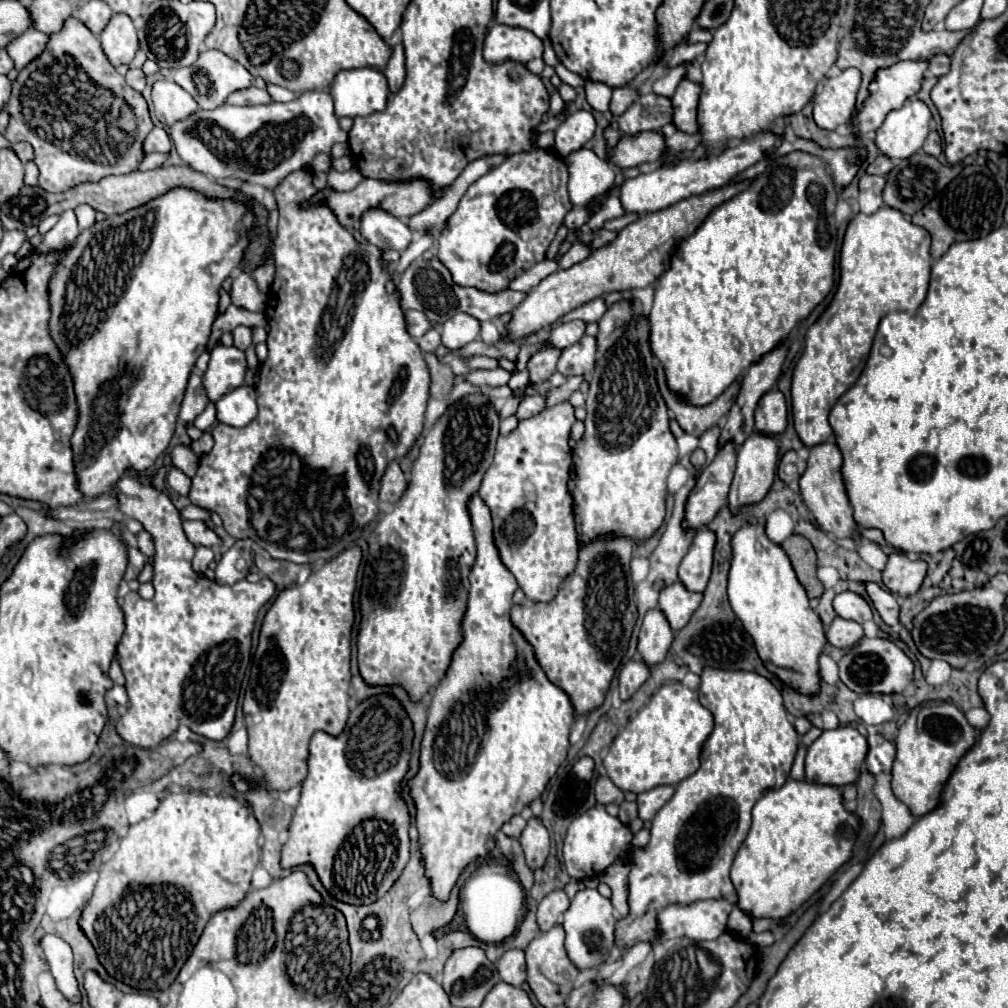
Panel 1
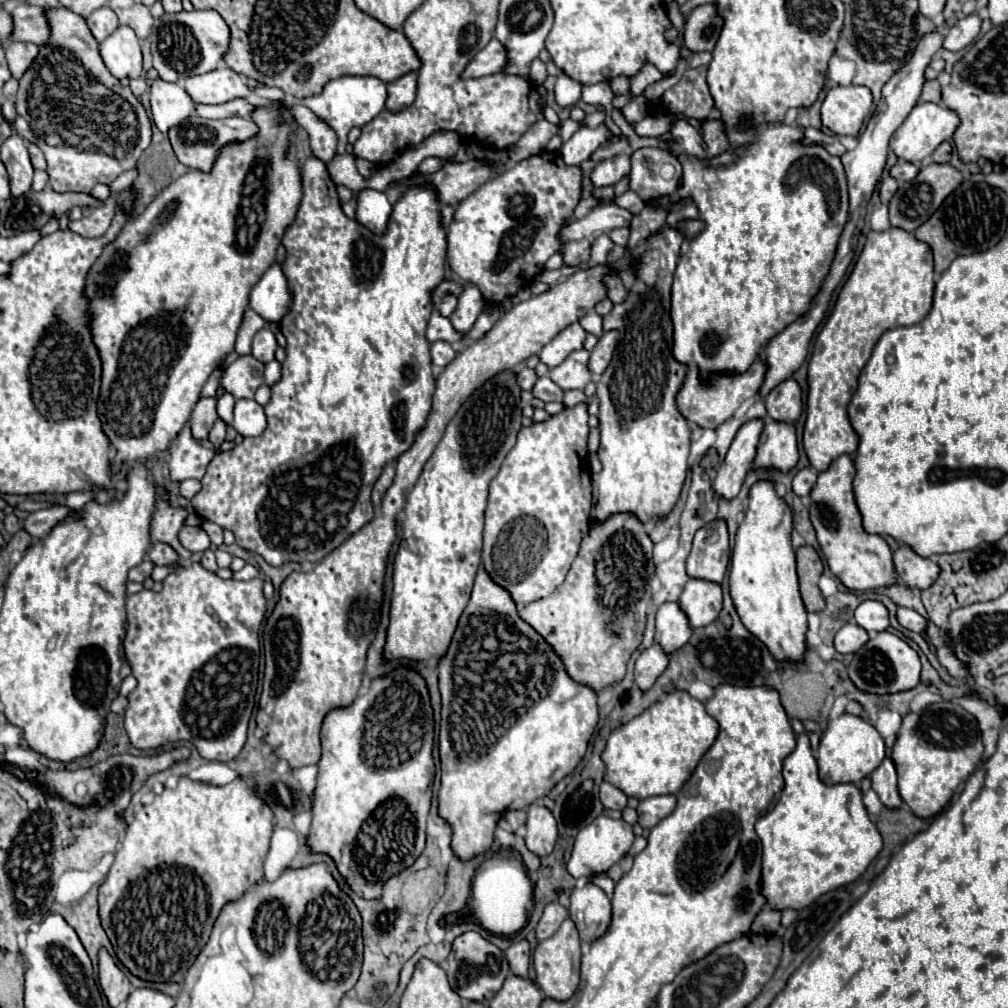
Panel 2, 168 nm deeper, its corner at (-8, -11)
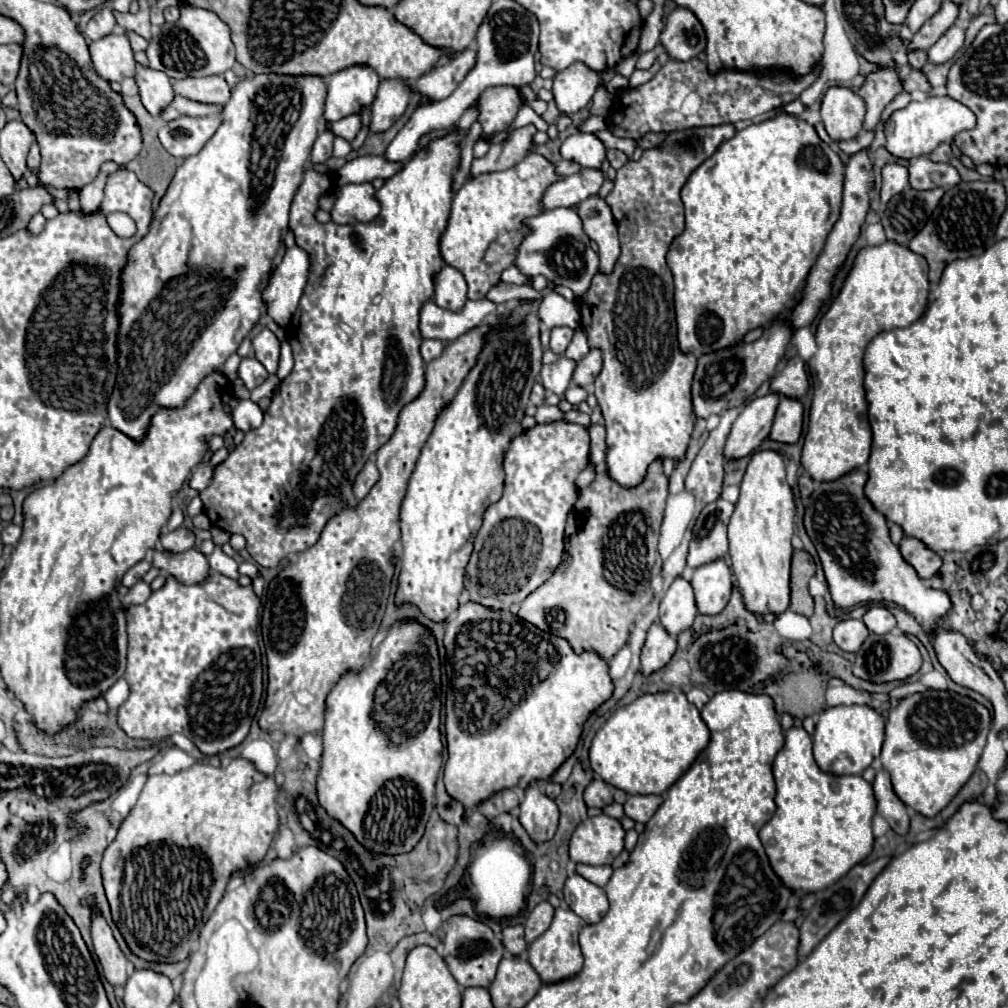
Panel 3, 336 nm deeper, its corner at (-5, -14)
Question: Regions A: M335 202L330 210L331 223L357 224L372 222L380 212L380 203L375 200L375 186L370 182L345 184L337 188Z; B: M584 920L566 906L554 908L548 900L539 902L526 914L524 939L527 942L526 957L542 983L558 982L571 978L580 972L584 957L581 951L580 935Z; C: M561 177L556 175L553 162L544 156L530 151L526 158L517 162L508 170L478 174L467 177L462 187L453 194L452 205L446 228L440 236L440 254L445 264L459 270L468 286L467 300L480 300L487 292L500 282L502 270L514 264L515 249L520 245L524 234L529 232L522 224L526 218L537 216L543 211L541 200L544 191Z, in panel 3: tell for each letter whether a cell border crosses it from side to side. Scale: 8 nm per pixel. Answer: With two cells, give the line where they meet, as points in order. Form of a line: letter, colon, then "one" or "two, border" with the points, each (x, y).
A: one
B: two, border (555, 909), (546, 929), (527, 945)
C: one

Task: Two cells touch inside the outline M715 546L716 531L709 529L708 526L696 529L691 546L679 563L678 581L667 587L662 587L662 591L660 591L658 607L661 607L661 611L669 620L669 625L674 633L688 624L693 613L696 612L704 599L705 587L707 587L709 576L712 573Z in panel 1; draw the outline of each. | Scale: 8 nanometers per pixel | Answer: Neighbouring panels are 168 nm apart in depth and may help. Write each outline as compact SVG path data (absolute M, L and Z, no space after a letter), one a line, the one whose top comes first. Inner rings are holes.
M708 526L696 529L691 546L681 559L678 569L678 581L689 591L704 593L712 573L715 546L716 531Z
M675 581L667 587L662 587L658 607L661 607L671 629L676 633L688 624L703 599L704 593L689 591L681 581Z

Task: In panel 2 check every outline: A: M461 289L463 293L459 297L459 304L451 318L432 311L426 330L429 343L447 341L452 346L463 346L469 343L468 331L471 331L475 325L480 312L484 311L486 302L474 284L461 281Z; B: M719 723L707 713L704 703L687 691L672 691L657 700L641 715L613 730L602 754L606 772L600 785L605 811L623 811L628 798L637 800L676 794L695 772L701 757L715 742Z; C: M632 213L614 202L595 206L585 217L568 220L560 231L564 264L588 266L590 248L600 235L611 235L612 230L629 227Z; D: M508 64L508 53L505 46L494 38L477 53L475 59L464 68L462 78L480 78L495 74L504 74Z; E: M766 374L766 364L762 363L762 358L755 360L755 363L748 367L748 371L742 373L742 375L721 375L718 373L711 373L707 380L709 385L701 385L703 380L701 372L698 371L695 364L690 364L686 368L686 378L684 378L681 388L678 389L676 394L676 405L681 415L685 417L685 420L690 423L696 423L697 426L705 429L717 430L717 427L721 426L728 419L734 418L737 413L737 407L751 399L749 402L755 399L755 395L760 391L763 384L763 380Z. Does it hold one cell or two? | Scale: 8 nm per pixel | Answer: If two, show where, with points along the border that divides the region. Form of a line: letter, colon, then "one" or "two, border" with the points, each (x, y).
A: two, border (450, 318), (450, 323), (460, 337), (460, 344)
B: two, border (604, 782), (607, 781), (616, 786), (627, 798)
C: one
D: one
E: one

